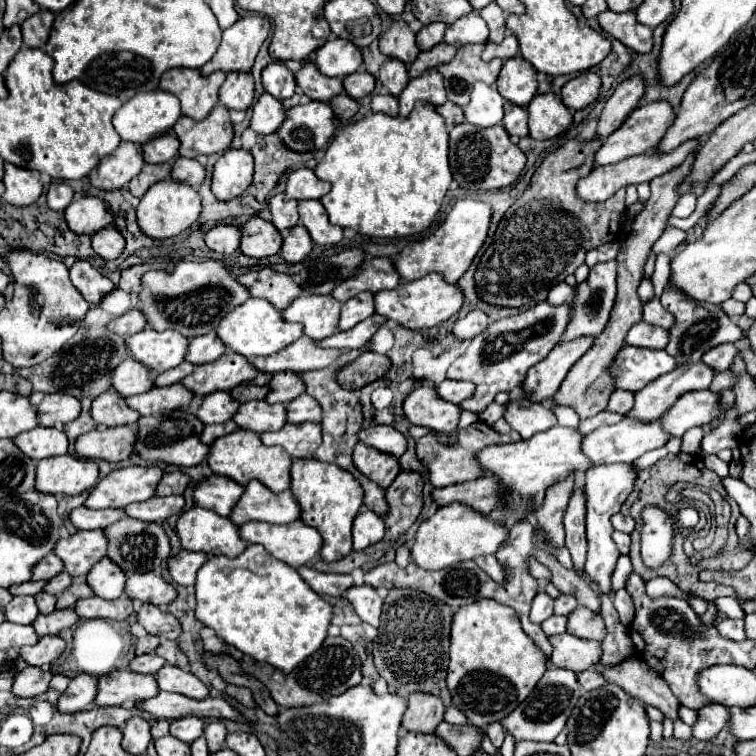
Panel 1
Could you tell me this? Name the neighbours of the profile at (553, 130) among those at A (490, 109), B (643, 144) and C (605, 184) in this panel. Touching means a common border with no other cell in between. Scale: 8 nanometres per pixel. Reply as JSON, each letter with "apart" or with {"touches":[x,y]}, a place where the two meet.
{"A":"apart","B":"apart","C":"apart"}

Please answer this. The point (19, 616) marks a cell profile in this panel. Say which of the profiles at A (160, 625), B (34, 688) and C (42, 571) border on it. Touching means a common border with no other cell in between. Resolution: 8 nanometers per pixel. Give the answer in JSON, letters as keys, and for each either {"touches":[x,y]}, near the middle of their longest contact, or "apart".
{"A":"apart","B":"apart","C":"apart"}

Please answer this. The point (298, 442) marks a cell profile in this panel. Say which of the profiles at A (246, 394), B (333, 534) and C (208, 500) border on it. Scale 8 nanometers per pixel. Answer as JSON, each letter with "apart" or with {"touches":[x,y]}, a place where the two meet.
{"A":"apart","B":{"touches":[303,457]},"C":"apart"}

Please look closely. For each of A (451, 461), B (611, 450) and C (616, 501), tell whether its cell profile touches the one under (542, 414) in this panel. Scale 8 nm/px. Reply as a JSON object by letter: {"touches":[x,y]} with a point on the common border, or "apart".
{"A":{"touches":[518,433]},"B":"apart","C":"apart"}

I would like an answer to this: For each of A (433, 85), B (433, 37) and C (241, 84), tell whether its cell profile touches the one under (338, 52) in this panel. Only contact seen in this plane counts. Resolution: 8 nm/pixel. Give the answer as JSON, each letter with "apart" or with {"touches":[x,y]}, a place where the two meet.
{"A":"apart","B":"apart","C":"apart"}

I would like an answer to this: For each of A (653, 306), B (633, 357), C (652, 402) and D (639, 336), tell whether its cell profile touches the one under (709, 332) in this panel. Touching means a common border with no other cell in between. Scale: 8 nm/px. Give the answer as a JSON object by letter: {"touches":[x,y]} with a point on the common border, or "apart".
{"A":{"touches":[669,312]},"B":{"touches":[671,356]},"C":{"touches":[688,363]},"D":{"touches":[668,340]}}

